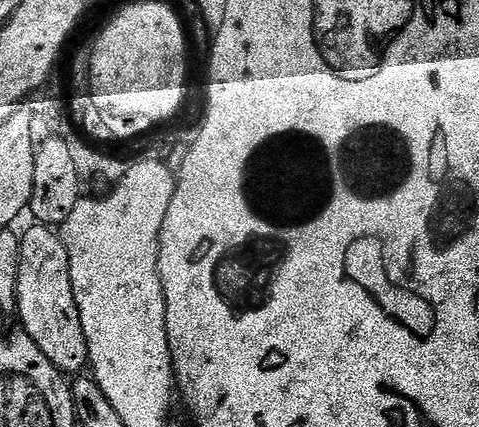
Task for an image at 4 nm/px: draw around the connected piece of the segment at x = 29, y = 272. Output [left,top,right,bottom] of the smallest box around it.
[17,226,90,374]

